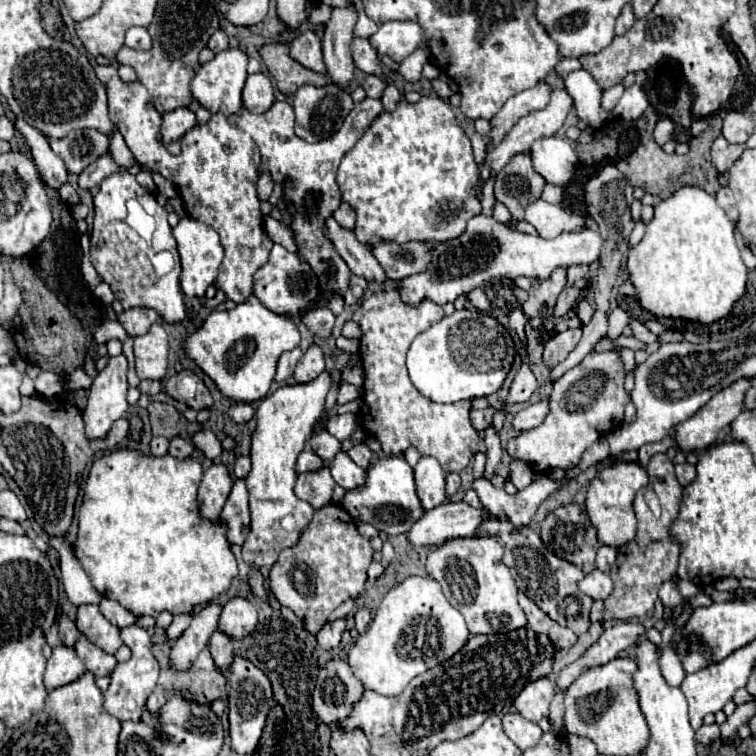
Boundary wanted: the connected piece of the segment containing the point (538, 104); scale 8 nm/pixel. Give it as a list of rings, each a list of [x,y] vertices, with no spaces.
[[[538,81],[538,85],[510,97],[504,103],[504,107],[496,113],[496,117],[490,121],[492,133],[488,147],[494,147],[522,117],[526,117],[532,111],[544,109],[550,103],[550,93],[552,93],[550,85],[546,81]]]

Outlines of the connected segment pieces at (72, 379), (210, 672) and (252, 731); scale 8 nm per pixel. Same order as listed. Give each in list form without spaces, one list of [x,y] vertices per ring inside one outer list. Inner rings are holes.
[[[76,369],[66,379],[66,389],[88,389],[92,385],[92,377],[84,373],[84,369]]]
[[[160,643],[160,645],[152,645],[152,653],[154,653],[154,657],[158,659],[158,663],[160,663],[160,679],[158,679],[158,689],[160,689],[160,693],[152,693],[150,697],[148,697],[148,703],[146,703],[146,707],[148,707],[148,711],[156,717],[156,713],[158,713],[158,709],[166,703],[166,699],[168,697],[172,697],[172,695],[176,695],[176,693],[164,693],[164,691],[180,691],[178,695],[182,695],[182,697],[186,697],[186,699],[190,699],[190,701],[198,701],[198,703],[212,703],[214,699],[224,699],[226,697],[226,677],[224,677],[224,673],[214,665],[214,659],[210,657],[210,649],[208,647],[204,647],[202,649],[202,653],[198,655],[198,659],[192,663],[192,667],[190,669],[186,669],[186,671],[178,671],[178,669],[174,669],[172,665],[170,665],[170,645],[168,643]]]
[[[234,655],[228,671],[228,709],[230,709],[230,745],[236,753],[252,753],[260,741],[272,701],[270,679],[248,659]]]

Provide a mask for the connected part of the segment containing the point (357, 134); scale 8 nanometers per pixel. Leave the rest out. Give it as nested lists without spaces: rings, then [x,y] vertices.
[[[366,97],[350,111],[344,125],[336,135],[332,135],[332,139],[324,139],[318,143],[308,143],[294,133],[294,109],[288,101],[276,101],[266,113],[260,115],[250,113],[242,107],[238,113],[228,117],[230,125],[250,133],[250,137],[258,145],[262,155],[258,173],[270,173],[274,183],[284,185],[282,199],[286,201],[286,209],[290,213],[290,229],[294,231],[298,255],[310,265],[310,269],[314,269],[314,275],[318,277],[320,295],[316,303],[328,301],[334,295],[344,297],[348,289],[352,273],[346,261],[342,261],[342,257],[336,253],[332,241],[326,237],[326,219],[332,217],[332,213],[342,203],[336,185],[336,169],[340,165],[340,159],[356,145],[356,141],[364,135],[364,131],[382,111],[384,109],[380,99]]]

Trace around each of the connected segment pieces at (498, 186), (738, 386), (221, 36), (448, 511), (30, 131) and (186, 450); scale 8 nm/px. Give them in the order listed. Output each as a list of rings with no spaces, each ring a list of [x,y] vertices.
[[[520,153],[496,175],[494,195],[496,201],[506,205],[516,219],[522,219],[524,209],[540,199],[544,185],[546,181],[534,171],[530,157]]]
[[[740,379],[730,387],[716,393],[694,417],[678,423],[676,431],[676,445],[690,453],[710,447],[718,433],[734,421],[734,417],[742,411],[744,393],[750,387],[750,379]]]
[[[218,29],[212,37],[210,37],[210,41],[208,41],[208,49],[212,49],[214,53],[220,53],[220,51],[224,51],[228,47],[228,37],[226,37],[226,33],[222,31],[222,29]]]
[[[442,503],[424,513],[420,521],[412,525],[408,531],[408,539],[412,545],[444,545],[454,537],[472,537],[490,513],[480,507],[474,509],[466,503]]]
[[[16,119],[14,125],[30,145],[30,151],[32,151],[32,157],[34,157],[34,163],[38,167],[42,181],[52,189],[60,189],[68,181],[68,171],[66,171],[64,161],[50,149],[48,141],[38,129],[34,129],[22,119]]]
[[[174,437],[174,439],[170,441],[170,449],[168,449],[168,453],[170,453],[172,457],[184,461],[186,457],[192,457],[194,447],[192,447],[190,443],[186,443],[182,437]]]

